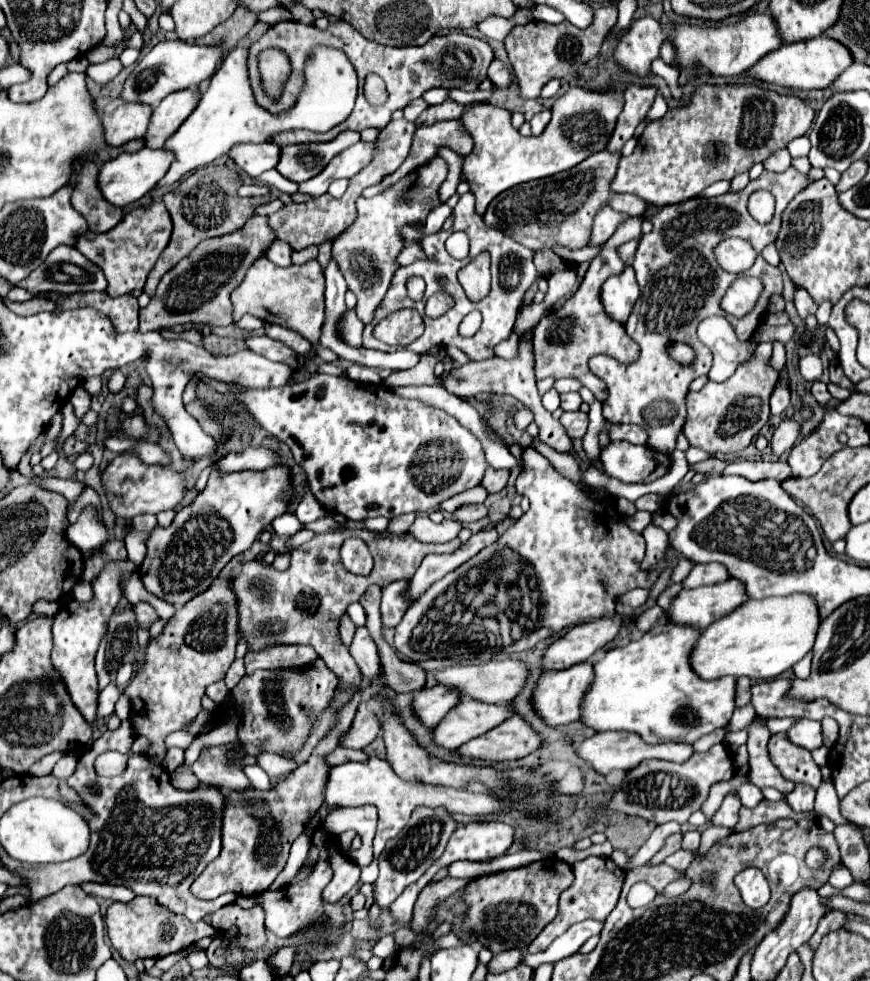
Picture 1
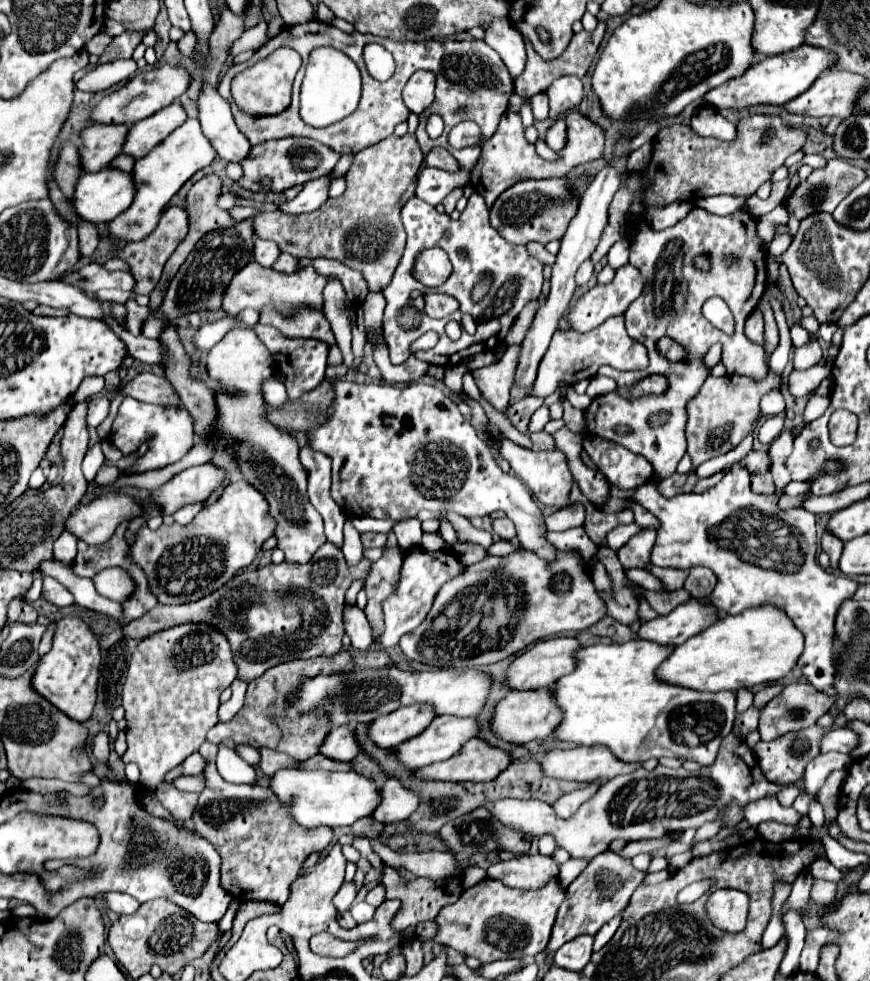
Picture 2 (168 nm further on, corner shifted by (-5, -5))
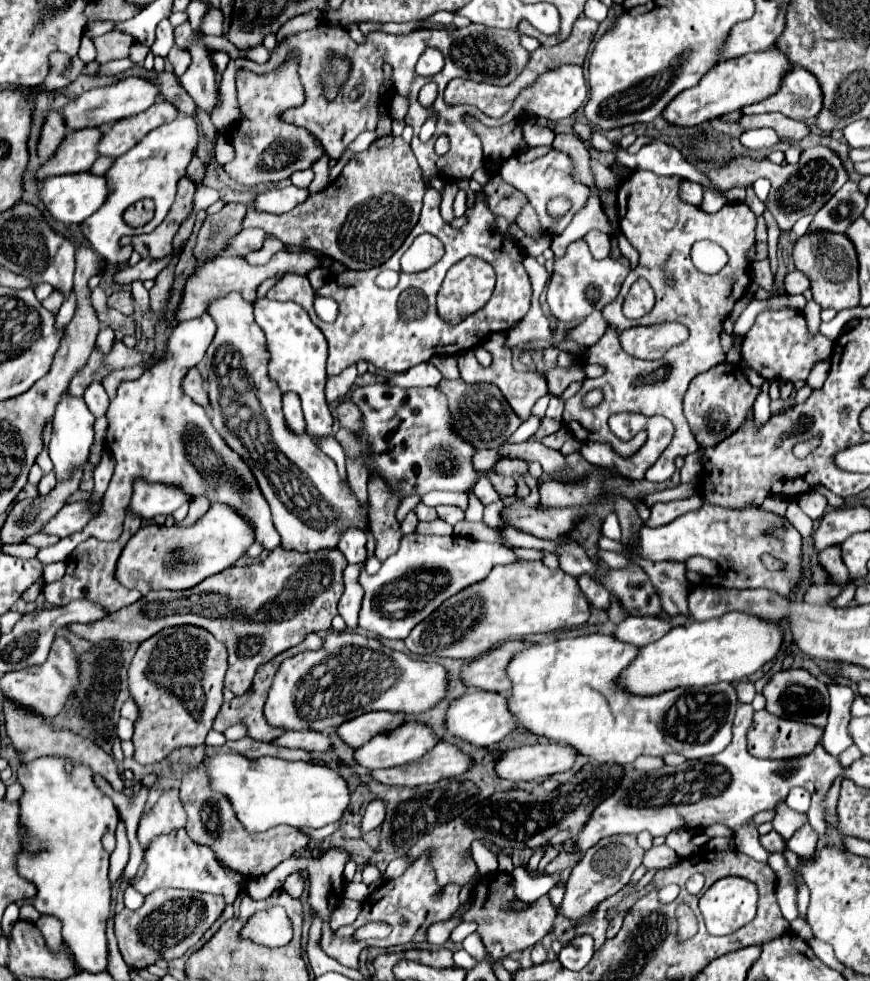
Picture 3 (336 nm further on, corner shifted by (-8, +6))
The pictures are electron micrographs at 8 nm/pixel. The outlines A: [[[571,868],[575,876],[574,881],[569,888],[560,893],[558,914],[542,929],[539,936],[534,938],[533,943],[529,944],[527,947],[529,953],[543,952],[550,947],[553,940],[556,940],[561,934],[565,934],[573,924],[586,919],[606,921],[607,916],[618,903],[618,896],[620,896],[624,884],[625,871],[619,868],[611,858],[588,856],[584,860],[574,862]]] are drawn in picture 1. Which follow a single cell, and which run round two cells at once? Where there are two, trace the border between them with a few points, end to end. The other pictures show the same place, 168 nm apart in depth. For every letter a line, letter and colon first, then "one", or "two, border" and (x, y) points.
A: one

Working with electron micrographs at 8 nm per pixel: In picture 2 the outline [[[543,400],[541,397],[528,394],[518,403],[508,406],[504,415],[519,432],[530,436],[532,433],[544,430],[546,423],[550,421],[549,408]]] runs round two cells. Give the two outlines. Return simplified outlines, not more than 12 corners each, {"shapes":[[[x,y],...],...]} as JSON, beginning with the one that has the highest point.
{"shapes":[[[528,394],[508,406],[504,415],[527,435],[531,416],[544,405]],[[544,404],[531,416],[527,435],[544,430],[550,421]]]}

